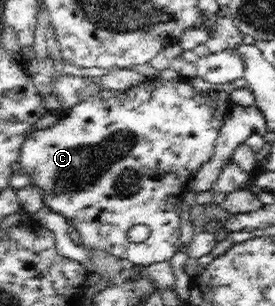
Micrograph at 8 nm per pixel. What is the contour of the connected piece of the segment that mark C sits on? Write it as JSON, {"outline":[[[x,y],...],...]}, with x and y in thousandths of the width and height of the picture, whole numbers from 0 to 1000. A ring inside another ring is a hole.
{"outline":[[[662,248],[629,258],[527,261],[458,294],[367,294],[302,314],[291,337],[236,363],[200,402],[164,422],[105,435],[73,480],[62,520],[65,559],[113,578],[113,592],[156,627],[167,676],[229,699],[258,722],[295,768],[309,807],[400,814],[447,853],[476,850],[520,869],[615,853],[651,827],[673,827],[684,807],[658,788],[647,696],[549,696],[556,670],[593,657],[571,644],[549,650],[542,618],[505,611],[505,578],[556,578],[556,559],[622,559],[651,552],[665,572],[709,565],[767,529],[782,513],[811,402],[855,343],[927,343],[927,304],[905,284],[862,291],[844,268],[767,271],[716,248],[673,258]],[[491,735],[535,735],[545,768],[513,794],[487,794],[469,778],[469,748]]]}

